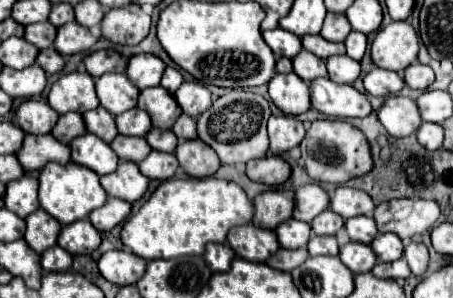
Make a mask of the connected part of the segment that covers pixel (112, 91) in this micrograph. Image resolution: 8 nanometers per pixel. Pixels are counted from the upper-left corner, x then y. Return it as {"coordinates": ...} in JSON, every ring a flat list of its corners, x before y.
{"coordinates":[[104,74,96,78,96,92,100,104,114,116,134,108,140,94,140,90,126,78,126,74]]}

